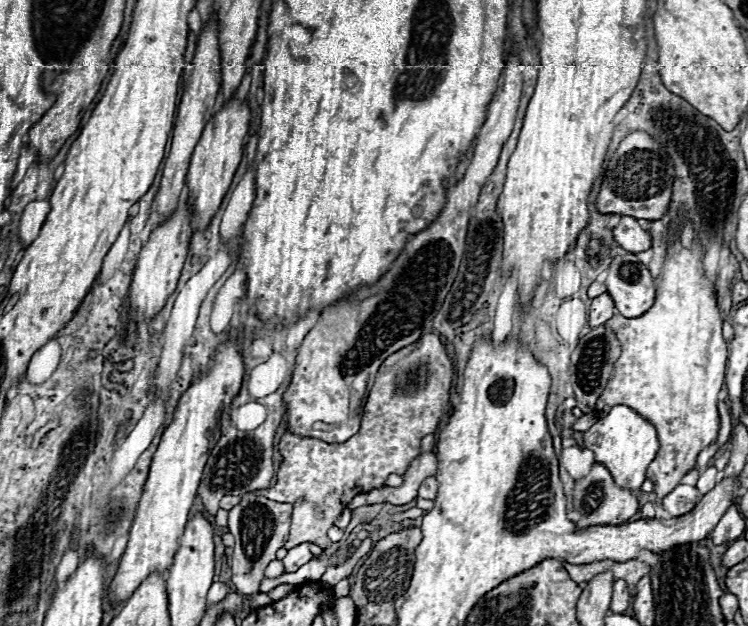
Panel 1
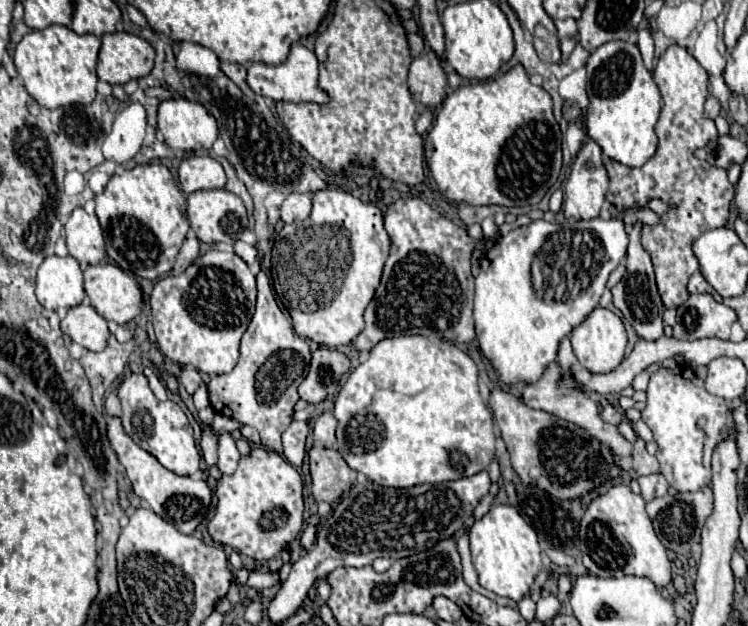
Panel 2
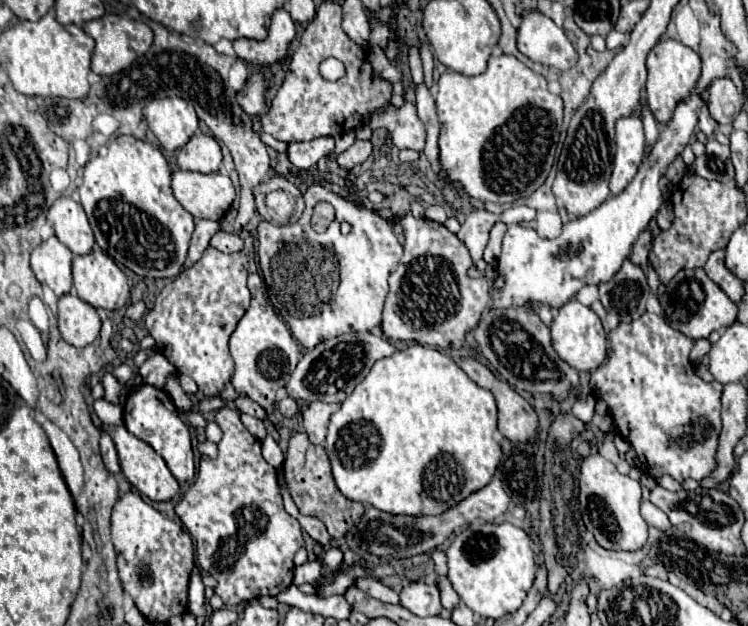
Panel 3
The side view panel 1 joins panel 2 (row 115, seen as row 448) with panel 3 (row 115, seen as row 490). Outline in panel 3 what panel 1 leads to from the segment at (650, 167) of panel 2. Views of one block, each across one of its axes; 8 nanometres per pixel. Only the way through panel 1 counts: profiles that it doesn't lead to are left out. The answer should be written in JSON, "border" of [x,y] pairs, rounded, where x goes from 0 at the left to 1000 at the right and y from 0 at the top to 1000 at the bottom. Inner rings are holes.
{"border":[[[882,64],[866,86],[864,112],[866,112],[866,128],[864,128],[866,169],[880,195],[893,195],[901,169],[909,160],[917,160],[933,134],[936,89],[928,80],[922,80],[920,73],[912,73],[906,64]]]}

